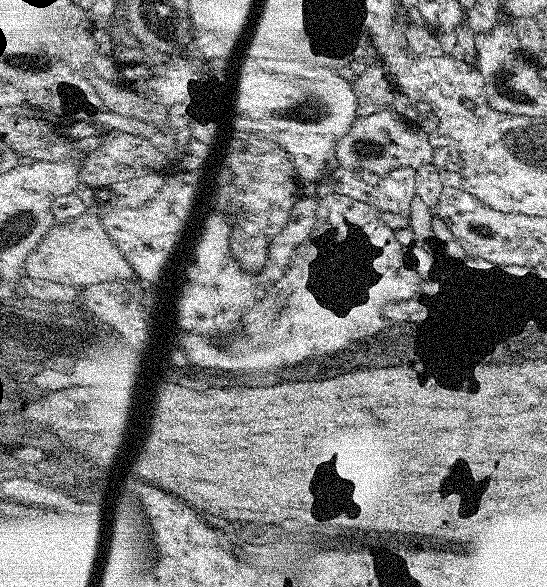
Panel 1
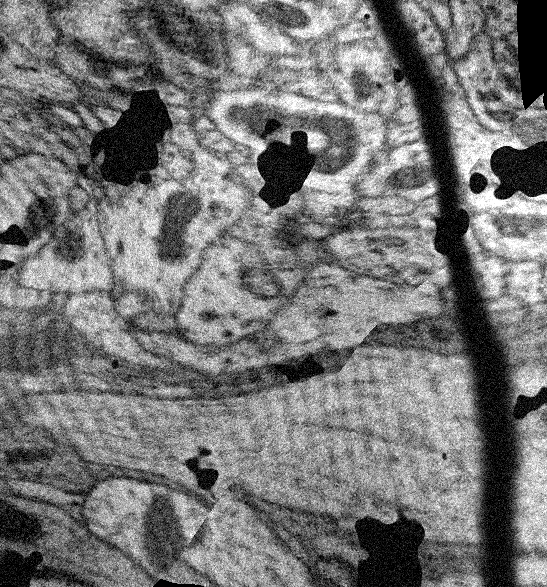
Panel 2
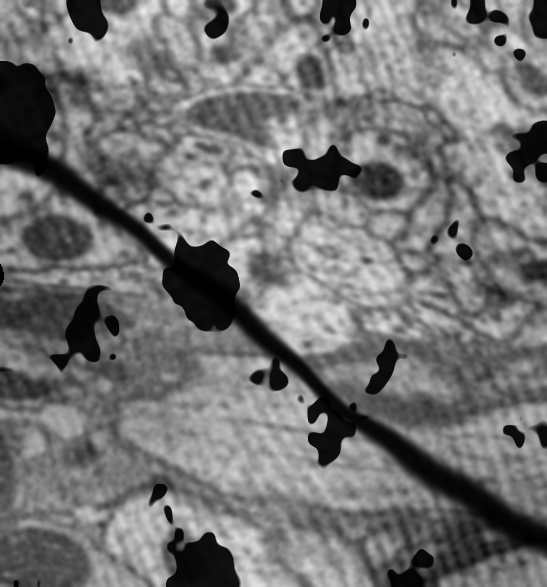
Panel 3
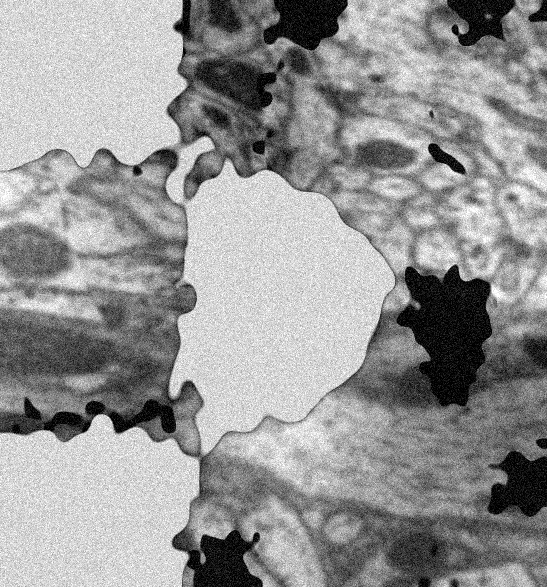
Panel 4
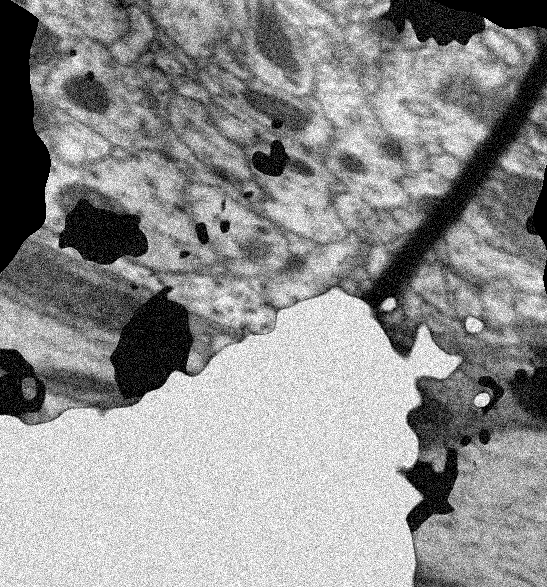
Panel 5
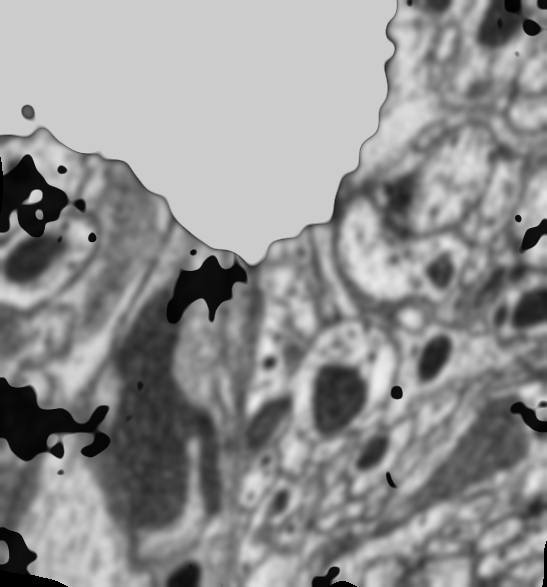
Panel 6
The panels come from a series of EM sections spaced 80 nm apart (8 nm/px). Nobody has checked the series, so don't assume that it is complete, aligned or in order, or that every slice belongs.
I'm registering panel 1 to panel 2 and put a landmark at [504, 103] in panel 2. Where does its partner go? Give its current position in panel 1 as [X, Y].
[522, 82]

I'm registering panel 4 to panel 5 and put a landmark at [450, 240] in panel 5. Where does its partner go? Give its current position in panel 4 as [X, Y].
[511, 205]

